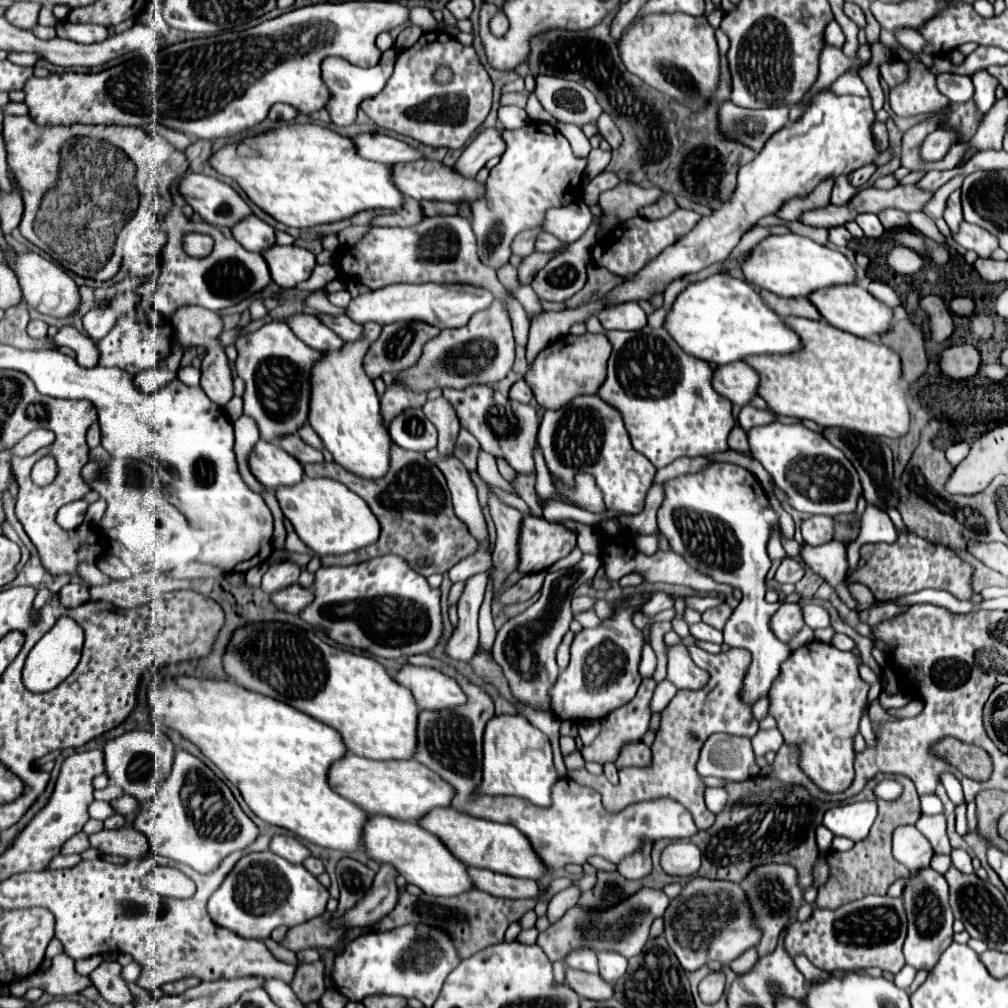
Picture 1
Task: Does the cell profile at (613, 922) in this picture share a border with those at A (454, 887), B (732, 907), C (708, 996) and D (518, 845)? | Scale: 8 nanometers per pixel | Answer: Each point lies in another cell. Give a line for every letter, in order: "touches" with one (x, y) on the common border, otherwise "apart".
A: apart
B: touches (666, 907)
C: apart
D: apart

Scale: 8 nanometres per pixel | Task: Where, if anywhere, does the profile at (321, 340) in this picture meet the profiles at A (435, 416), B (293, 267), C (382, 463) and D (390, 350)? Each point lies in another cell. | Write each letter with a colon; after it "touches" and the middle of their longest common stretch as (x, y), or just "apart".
A: apart
B: apart
C: touches (335, 350)
D: apart

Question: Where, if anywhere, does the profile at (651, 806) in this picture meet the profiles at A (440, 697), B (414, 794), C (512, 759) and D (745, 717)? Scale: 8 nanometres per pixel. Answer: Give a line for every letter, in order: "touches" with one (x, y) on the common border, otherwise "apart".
A: touches (450, 706)
B: touches (439, 777)
C: touches (507, 794)
D: touches (636, 801)

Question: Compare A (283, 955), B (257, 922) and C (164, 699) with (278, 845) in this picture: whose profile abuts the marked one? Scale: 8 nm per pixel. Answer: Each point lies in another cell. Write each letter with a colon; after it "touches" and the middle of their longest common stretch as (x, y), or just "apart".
A: apart
B: touches (284, 857)
C: touches (294, 835)

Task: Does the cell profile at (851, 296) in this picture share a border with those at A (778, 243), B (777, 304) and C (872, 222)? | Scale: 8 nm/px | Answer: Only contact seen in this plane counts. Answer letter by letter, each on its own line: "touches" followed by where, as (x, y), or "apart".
A: touches (830, 286)
B: touches (815, 307)
C: apart

